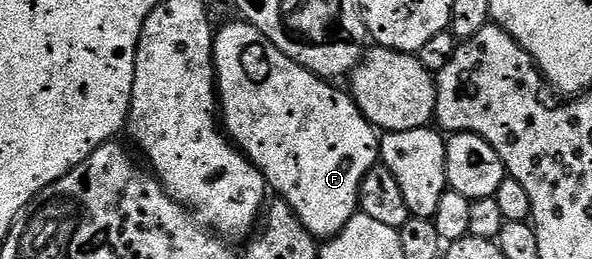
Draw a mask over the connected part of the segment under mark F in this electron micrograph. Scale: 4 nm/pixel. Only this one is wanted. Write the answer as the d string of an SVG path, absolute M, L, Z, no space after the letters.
M227 22L223 29L215 32L215 83L217 85L217 104L221 109L221 124L225 129L226 135L232 144L248 156L250 160L257 166L257 170L264 178L267 179L268 189L272 193L275 192L282 203L289 205L297 214L300 222L305 226L305 230L309 230L309 234L318 238L320 241L326 242L343 231L354 216L360 211L359 205L359 187L362 186L362 180L367 174L380 163L379 142L380 133L375 125L370 124L361 114L361 110L355 105L354 100L346 91L343 92L334 83L328 82L322 76L314 76L305 66L301 66L297 62L293 62L293 58L289 58L281 50L277 50L277 46L273 46L273 42L269 42L269 38L265 38L265 34L261 34L261 30L257 30L251 24L246 22L238 22L239 24L231 24L235 22Z

